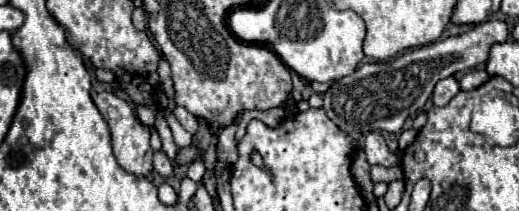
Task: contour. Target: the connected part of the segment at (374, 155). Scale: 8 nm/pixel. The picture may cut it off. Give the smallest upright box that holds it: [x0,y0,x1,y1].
[365,131,402,167]

